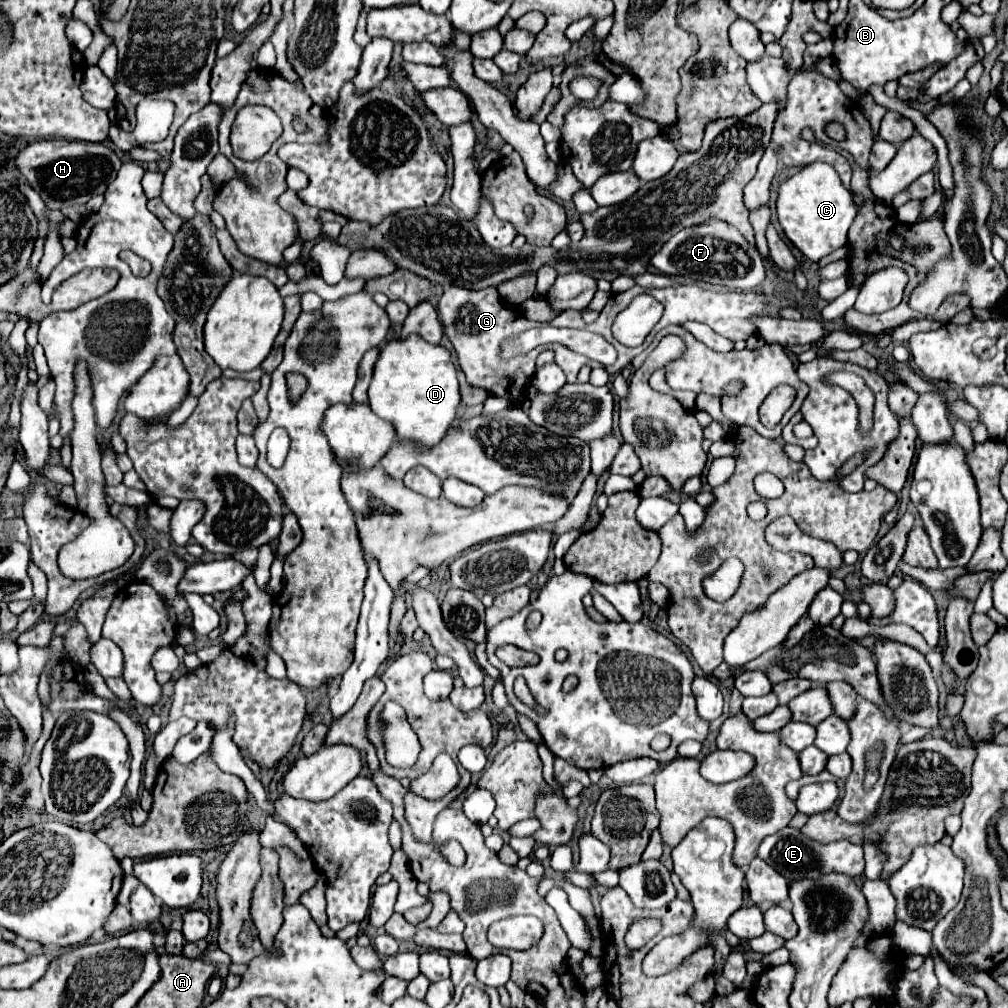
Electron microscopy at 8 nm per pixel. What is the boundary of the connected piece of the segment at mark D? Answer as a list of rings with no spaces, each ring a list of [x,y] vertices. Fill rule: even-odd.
[[[418,335],[386,343],[380,347],[368,395],[372,411],[390,421],[400,439],[414,439],[424,447],[436,445],[444,437],[460,405],[456,367],[450,359],[450,351],[422,341]]]

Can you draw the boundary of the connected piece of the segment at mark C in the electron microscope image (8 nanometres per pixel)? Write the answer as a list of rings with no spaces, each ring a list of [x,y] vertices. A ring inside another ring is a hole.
[[[812,163],[786,179],[778,189],[776,201],[778,221],[792,245],[810,261],[820,261],[848,241],[848,229],[856,217],[856,207],[850,193],[842,185],[838,173],[828,163]]]

